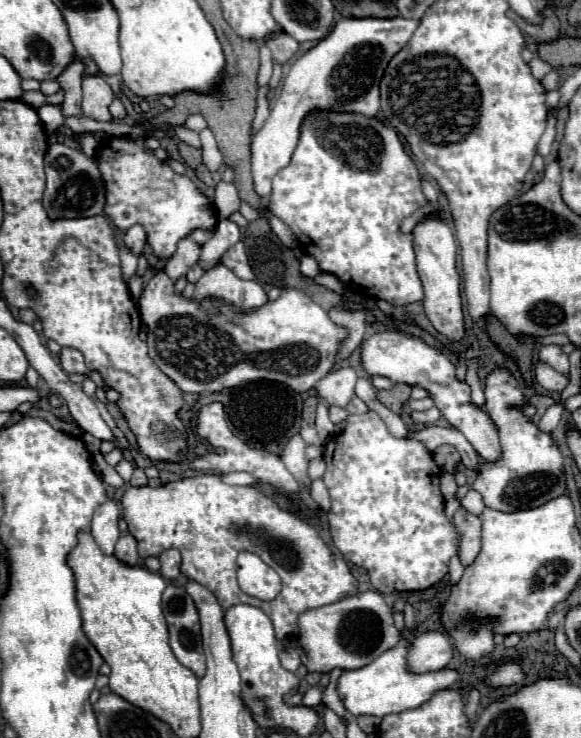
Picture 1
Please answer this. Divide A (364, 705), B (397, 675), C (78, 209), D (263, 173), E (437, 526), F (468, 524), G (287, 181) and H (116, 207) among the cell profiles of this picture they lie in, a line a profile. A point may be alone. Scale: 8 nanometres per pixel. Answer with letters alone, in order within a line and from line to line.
A B
C
D
E
F
G
H

